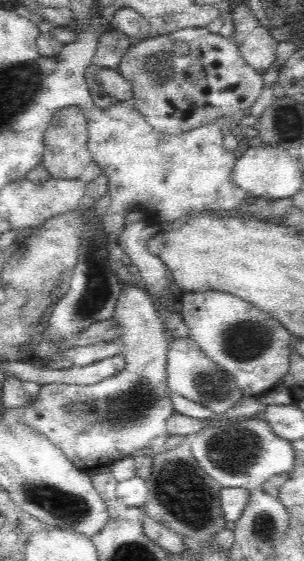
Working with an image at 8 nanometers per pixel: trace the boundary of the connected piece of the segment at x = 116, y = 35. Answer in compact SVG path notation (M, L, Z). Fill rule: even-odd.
M118 30L104 32L98 40L98 50L96 50L92 66L94 68L118 70L122 58L132 48L132 44L134 44L134 40L128 38L124 32L118 32Z

